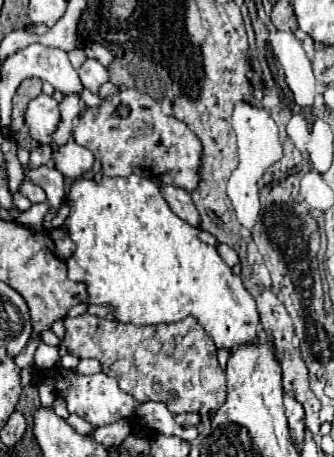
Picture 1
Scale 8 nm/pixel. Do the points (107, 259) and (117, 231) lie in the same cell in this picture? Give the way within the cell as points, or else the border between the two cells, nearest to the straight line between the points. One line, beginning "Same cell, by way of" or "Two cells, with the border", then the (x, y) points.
Same cell, by way of (103, 259), (99, 243)

